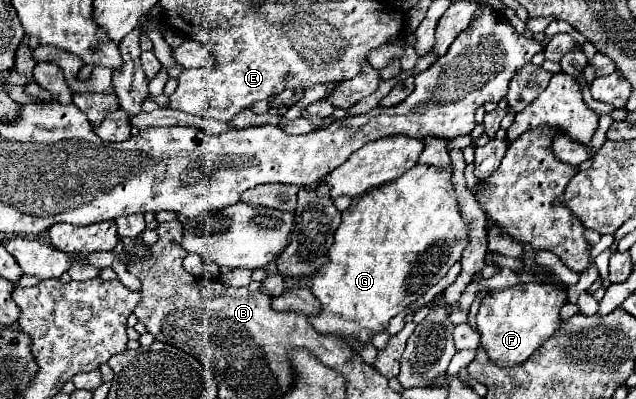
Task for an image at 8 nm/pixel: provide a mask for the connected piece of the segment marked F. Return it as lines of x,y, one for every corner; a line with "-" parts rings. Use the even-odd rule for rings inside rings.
517,283
505,289
491,289
483,299
477,313
477,329
481,347
493,363
513,367
523,363
547,337
561,325
561,307
567,303
561,289
551,283

